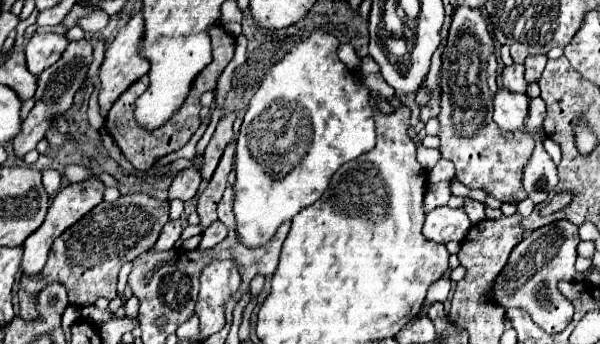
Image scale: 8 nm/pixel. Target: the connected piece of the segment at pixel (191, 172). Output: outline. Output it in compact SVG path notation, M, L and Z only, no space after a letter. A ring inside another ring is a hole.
M196 154L192 158L192 166L184 168L184 170L180 170L176 174L176 178L172 180L172 184L168 188L168 198L170 200L178 198L178 200L186 202L196 194L196 190L200 186L200 180L202 180L202 176L200 176L200 160L202 160L202 154Z

